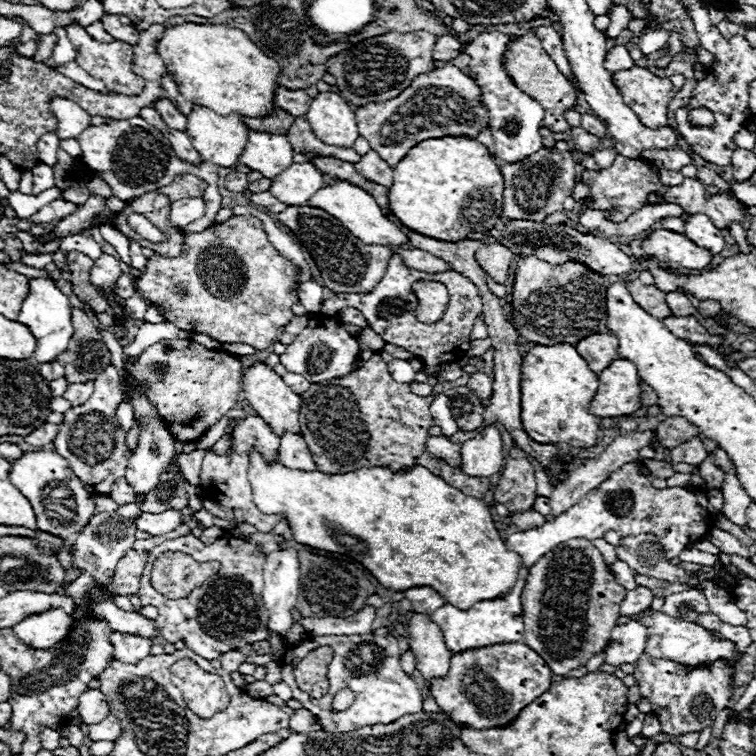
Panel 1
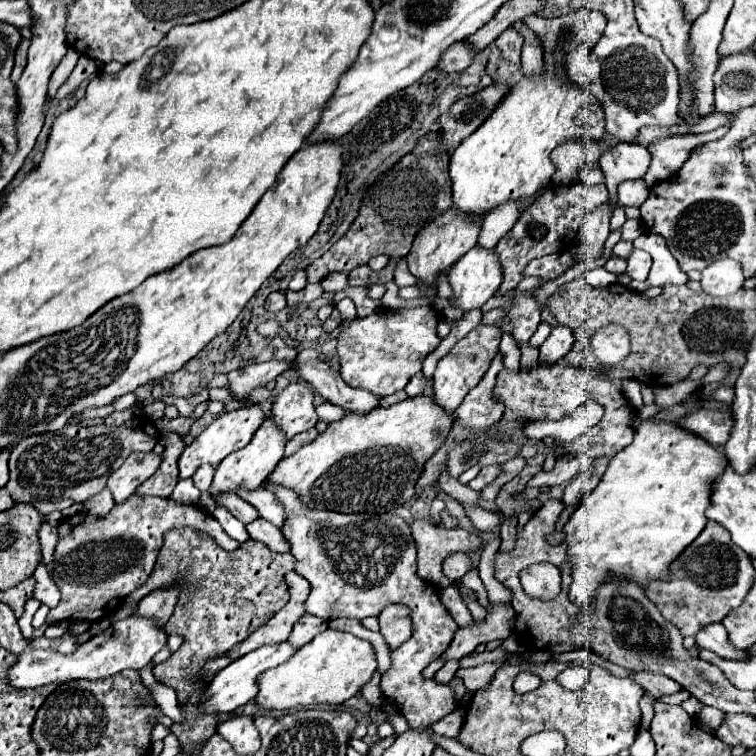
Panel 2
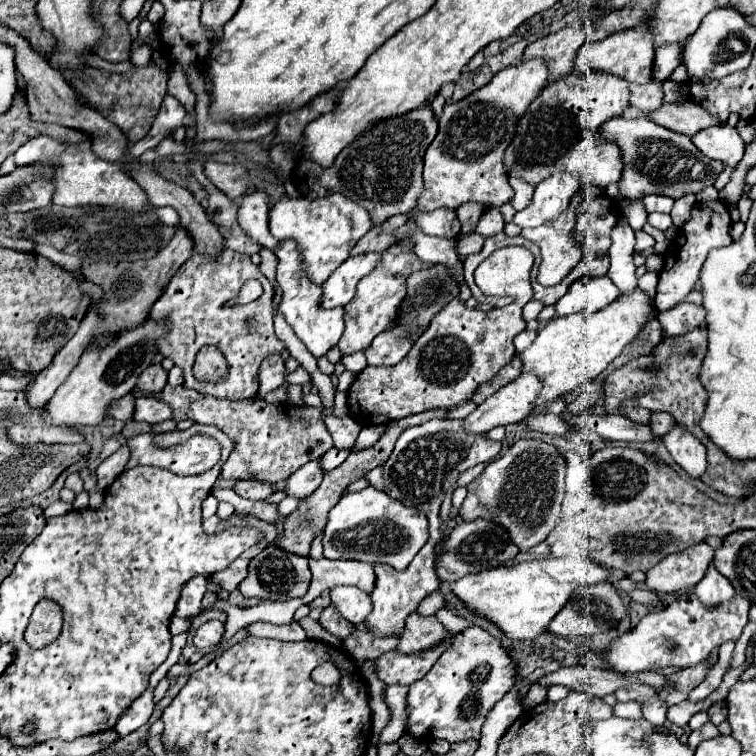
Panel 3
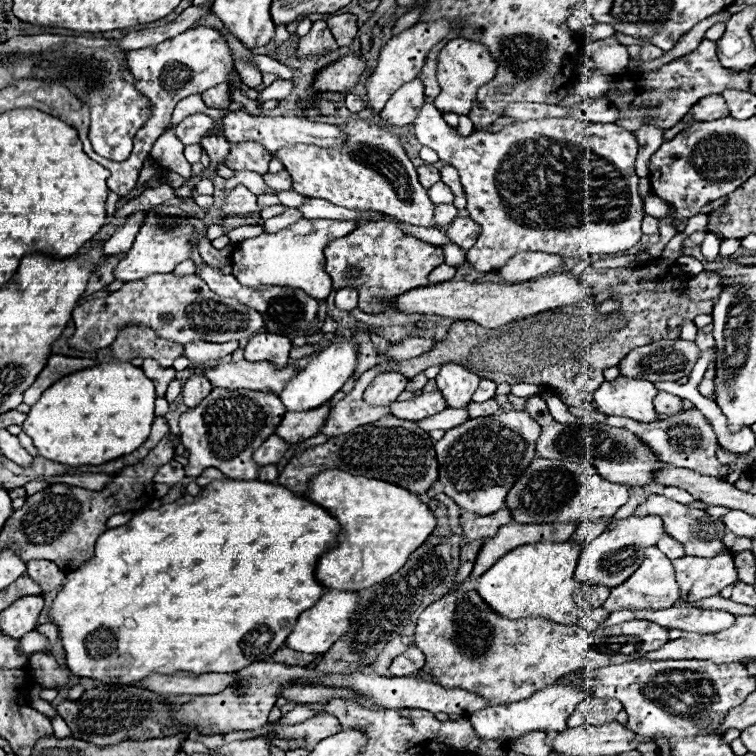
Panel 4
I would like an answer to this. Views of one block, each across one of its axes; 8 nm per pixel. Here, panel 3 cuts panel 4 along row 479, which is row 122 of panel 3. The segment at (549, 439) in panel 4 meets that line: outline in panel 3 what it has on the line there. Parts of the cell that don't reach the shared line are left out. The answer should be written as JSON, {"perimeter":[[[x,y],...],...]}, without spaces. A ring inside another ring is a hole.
{"perimeter":[[[610,118],[602,124],[602,142],[614,142],[622,152],[622,178],[618,182],[624,198],[644,198],[648,194],[662,194],[680,198],[696,194],[704,186],[714,184],[718,174],[724,170],[720,162],[706,158],[688,136],[666,130],[648,118]]]}

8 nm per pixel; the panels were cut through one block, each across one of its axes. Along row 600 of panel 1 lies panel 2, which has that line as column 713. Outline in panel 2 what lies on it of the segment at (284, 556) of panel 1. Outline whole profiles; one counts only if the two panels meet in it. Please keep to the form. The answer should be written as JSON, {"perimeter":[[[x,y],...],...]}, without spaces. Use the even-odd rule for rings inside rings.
{"perimeter":[[[724,258],[714,262],[712,266],[708,266],[702,272],[702,290],[706,294],[714,294],[714,296],[730,296],[734,292],[738,292],[744,284],[744,274],[742,268],[736,260]]]}

